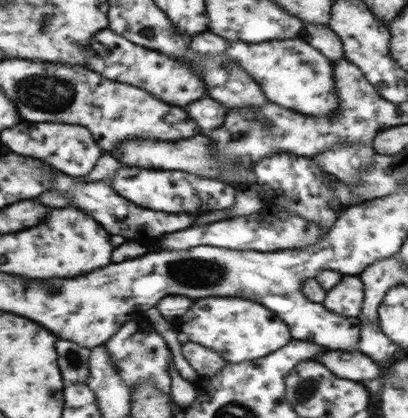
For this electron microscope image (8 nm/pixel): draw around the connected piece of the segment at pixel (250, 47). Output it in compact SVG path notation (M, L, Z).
M204 31L189 39L189 50L198 54L220 54L228 52L232 60L238 61L244 71L260 86L268 101L278 107L292 110L306 117L328 119L341 106L332 61L307 42L294 39L270 40L258 44L247 44L242 41L222 40L210 31Z

